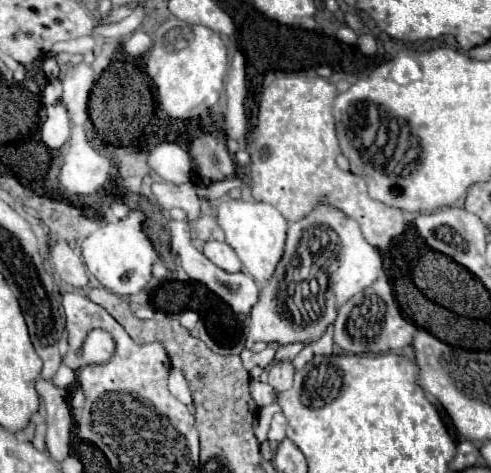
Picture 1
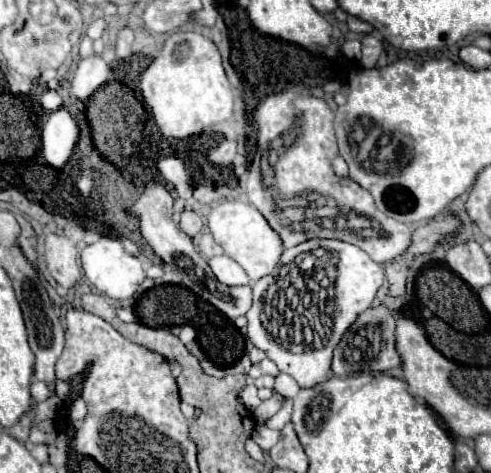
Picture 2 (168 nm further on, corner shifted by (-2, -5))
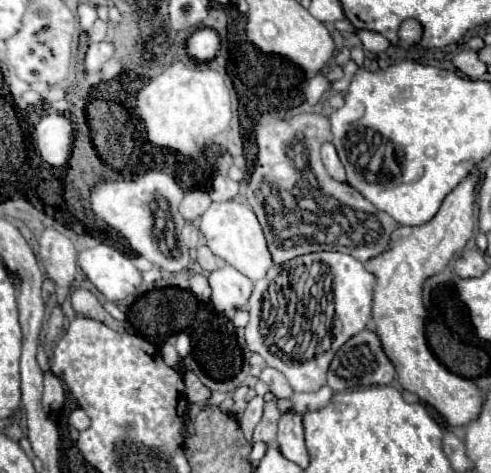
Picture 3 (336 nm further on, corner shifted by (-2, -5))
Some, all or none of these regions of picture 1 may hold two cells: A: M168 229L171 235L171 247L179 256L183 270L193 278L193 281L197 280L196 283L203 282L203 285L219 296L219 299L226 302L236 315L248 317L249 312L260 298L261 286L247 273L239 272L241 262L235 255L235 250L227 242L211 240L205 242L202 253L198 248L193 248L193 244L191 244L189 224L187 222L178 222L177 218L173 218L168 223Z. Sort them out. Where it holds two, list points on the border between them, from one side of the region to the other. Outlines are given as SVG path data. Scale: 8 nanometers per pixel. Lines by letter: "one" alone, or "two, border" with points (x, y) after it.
A: two, border (201, 253), (226, 271), (238, 272)

